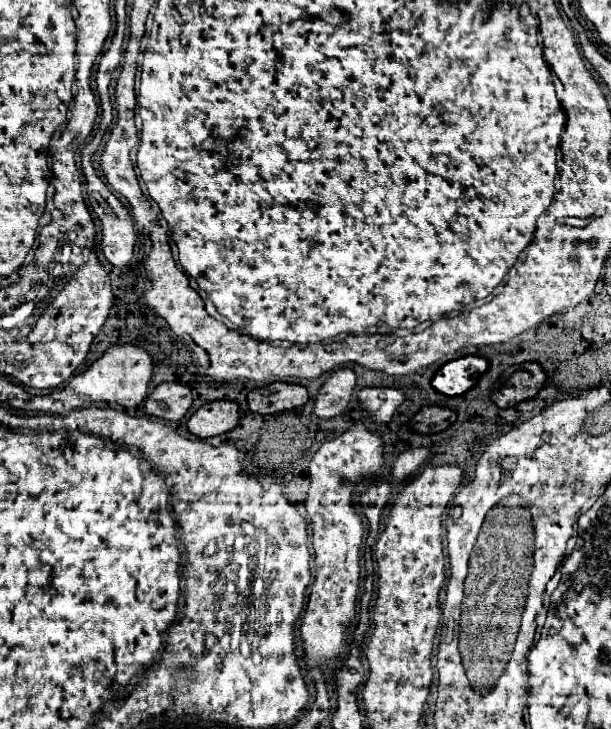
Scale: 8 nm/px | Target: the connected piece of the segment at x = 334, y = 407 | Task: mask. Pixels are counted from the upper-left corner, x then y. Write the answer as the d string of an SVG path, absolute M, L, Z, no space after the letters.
M349 367L333 371L315 397L313 413L321 419L333 419L341 415L349 405L353 389L355 389L355 373Z

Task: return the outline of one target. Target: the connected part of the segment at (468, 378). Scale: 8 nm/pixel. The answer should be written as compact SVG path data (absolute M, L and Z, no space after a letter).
M475 355L461 357L443 365L433 377L431 385L435 391L449 395L449 397L463 395L477 383L477 377L483 375L487 367L489 363L483 357L475 357Z

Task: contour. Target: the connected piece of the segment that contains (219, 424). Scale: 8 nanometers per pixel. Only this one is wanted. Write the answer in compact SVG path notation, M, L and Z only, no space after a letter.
M211 401L205 403L197 413L193 413L187 421L189 433L207 439L213 435L227 433L235 429L239 423L239 407L231 401Z

